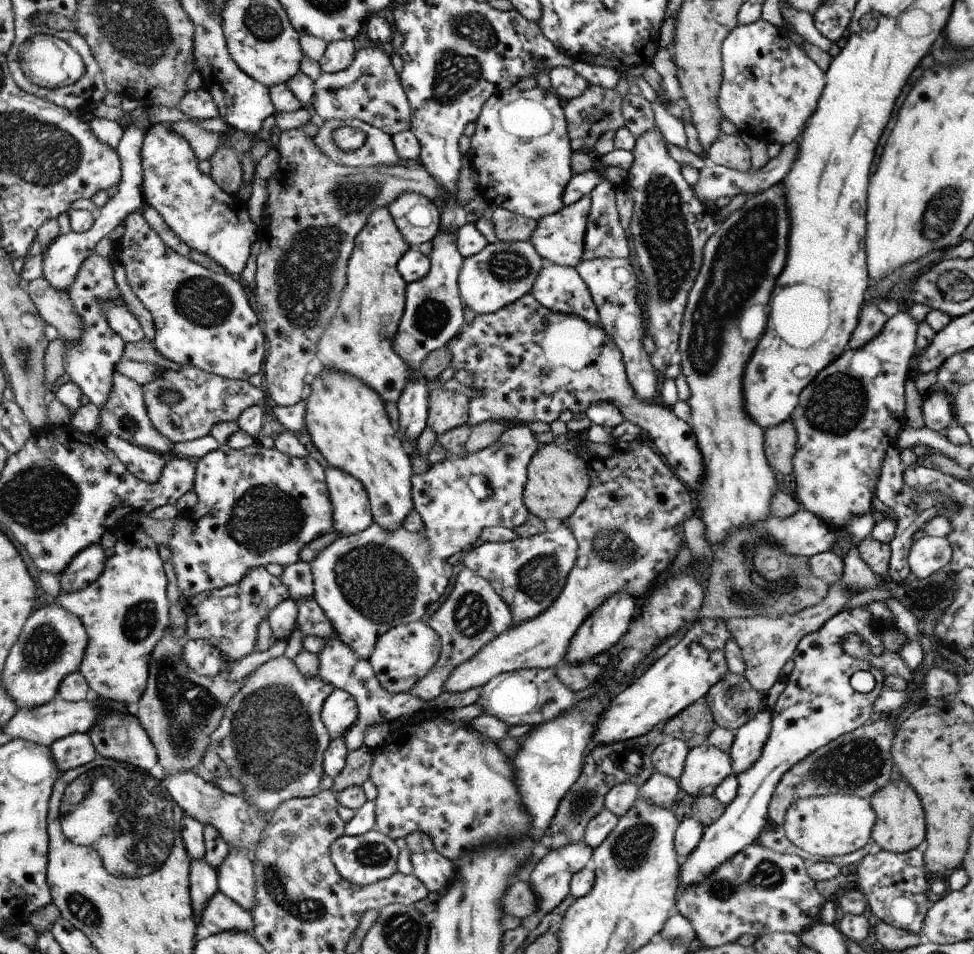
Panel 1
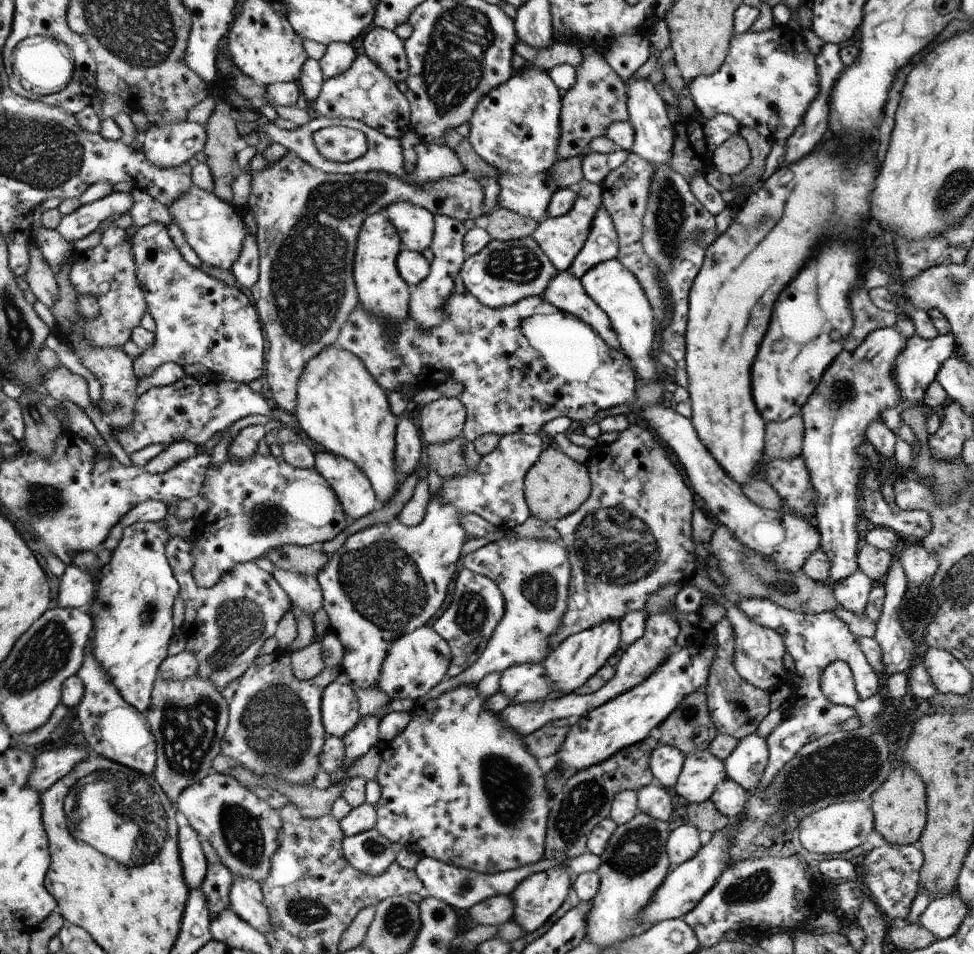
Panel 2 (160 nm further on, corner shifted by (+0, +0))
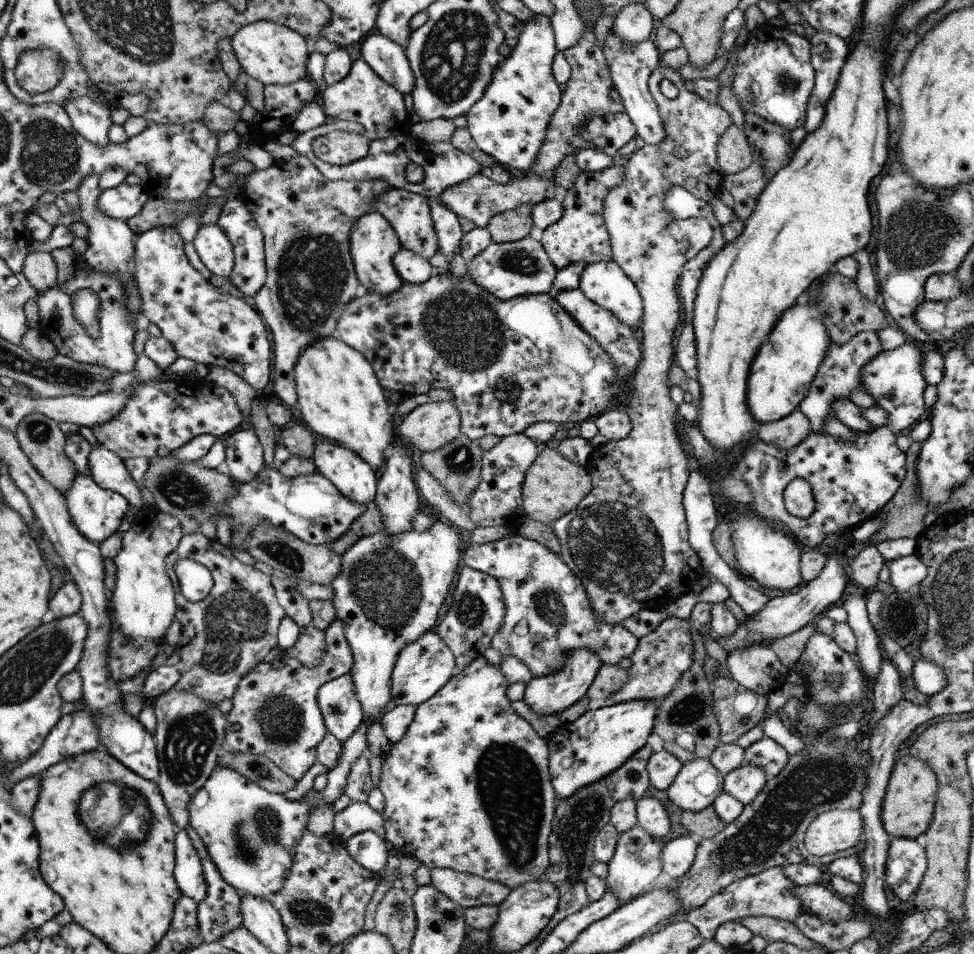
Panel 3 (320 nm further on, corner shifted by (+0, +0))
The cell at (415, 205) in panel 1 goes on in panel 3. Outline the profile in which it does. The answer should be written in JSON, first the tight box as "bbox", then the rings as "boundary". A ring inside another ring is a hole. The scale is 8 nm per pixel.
{"bbox":[374,189,439,260],"boundary":[[[390,189],[379,197],[374,210],[382,213],[391,222],[392,229],[398,234],[404,249],[428,260],[439,252],[438,234],[435,232],[435,224],[431,218],[430,198],[404,189]]]}

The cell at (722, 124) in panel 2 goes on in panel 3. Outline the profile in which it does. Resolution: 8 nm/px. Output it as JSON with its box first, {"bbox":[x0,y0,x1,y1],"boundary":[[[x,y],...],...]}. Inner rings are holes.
{"bbox":[552,66,734,626],"boundary":[[[659,66],[656,68],[654,74],[651,76],[650,80],[650,90],[653,94],[655,100],[659,104],[659,109],[664,117],[665,126],[667,128],[667,139],[658,146],[645,145],[644,148],[635,151],[632,154],[630,160],[624,166],[624,179],[622,184],[614,186],[610,195],[606,199],[606,205],[603,212],[603,217],[606,218],[606,226],[608,233],[611,236],[611,250],[614,254],[612,256],[612,261],[616,262],[624,270],[624,273],[635,282],[638,286],[639,292],[643,296],[643,302],[645,305],[645,315],[643,318],[643,326],[640,328],[639,339],[641,344],[641,360],[639,362],[638,368],[635,370],[635,375],[631,381],[631,397],[628,406],[626,406],[625,412],[631,419],[631,432],[622,438],[622,440],[614,441],[610,440],[606,442],[605,445],[593,447],[592,454],[586,462],[585,468],[591,473],[591,481],[594,487],[591,493],[579,504],[579,507],[575,511],[568,512],[568,515],[562,516],[559,520],[556,520],[556,524],[552,527],[556,537],[560,540],[561,547],[561,557],[563,561],[566,562],[568,568],[572,570],[572,573],[583,582],[584,589],[587,592],[587,596],[591,600],[592,609],[595,612],[595,616],[598,616],[604,624],[614,626],[618,623],[622,624],[624,620],[631,618],[636,615],[640,610],[650,609],[659,610],[662,606],[666,607],[670,605],[673,601],[679,599],[680,596],[684,594],[689,594],[692,586],[694,586],[694,580],[698,582],[698,572],[702,576],[703,568],[702,561],[698,560],[699,554],[696,554],[695,550],[692,549],[690,544],[690,528],[687,525],[686,510],[683,506],[683,496],[687,489],[688,484],[688,474],[690,474],[690,466],[688,466],[688,454],[684,452],[682,448],[682,442],[680,442],[680,436],[678,436],[678,428],[676,428],[676,404],[670,394],[668,394],[668,370],[672,365],[672,358],[674,358],[674,346],[672,346],[672,340],[674,340],[674,334],[676,333],[676,328],[678,328],[678,322],[681,322],[680,317],[680,300],[678,300],[678,294],[676,294],[676,280],[680,276],[680,270],[687,265],[688,260],[696,257],[704,248],[708,247],[711,243],[713,231],[712,226],[708,220],[702,219],[701,217],[688,218],[686,220],[674,220],[671,214],[667,212],[666,208],[666,195],[670,188],[677,186],[687,189],[693,196],[698,199],[704,199],[705,201],[710,201],[711,199],[716,199],[719,196],[719,192],[723,187],[723,181],[725,175],[720,171],[718,158],[717,158],[717,143],[720,137],[723,136],[724,132],[728,130],[734,123],[732,121],[732,116],[727,112],[726,109],[721,108],[718,104],[710,104],[704,100],[703,97],[696,96],[695,92],[688,92],[684,88],[684,79],[680,76],[680,73],[674,68],[664,68],[664,66]],[[668,79],[677,89],[678,96],[674,100],[666,98],[664,94],[660,91],[660,84],[662,80]],[[675,149],[684,149],[687,152],[686,158],[677,158],[674,155]]]}

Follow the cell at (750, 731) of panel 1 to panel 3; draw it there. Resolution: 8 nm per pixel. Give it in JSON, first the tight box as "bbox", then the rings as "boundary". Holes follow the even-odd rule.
{"bbox":[723,762,768,805],"boundary":[[[744,762],[740,768],[724,776],[723,792],[742,802],[742,805],[750,804],[760,794],[768,779],[760,766]]]}

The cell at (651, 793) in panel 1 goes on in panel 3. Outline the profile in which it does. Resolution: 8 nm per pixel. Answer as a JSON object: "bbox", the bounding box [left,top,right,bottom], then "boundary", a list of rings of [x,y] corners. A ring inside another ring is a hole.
{"bbox":[636,797,670,839],"boundary":[[[641,797],[636,801],[637,825],[658,839],[665,839],[670,832],[670,818],[664,806],[653,797]]]}

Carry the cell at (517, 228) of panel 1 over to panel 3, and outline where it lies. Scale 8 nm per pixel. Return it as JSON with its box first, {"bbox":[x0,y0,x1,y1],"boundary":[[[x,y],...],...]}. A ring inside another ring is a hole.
{"bbox":[485,210,536,243],"boundary":[[[516,210],[502,212],[485,227],[494,243],[520,241],[526,236],[536,234],[535,221],[531,214],[522,214]]]}

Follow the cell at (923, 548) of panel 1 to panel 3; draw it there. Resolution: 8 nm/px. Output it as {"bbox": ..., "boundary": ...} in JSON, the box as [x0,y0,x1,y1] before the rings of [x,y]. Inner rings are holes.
{"bbox":[887,553,928,592],"boundary":[[[910,553],[887,564],[890,582],[897,592],[917,590],[928,575],[928,568],[920,558]]]}

